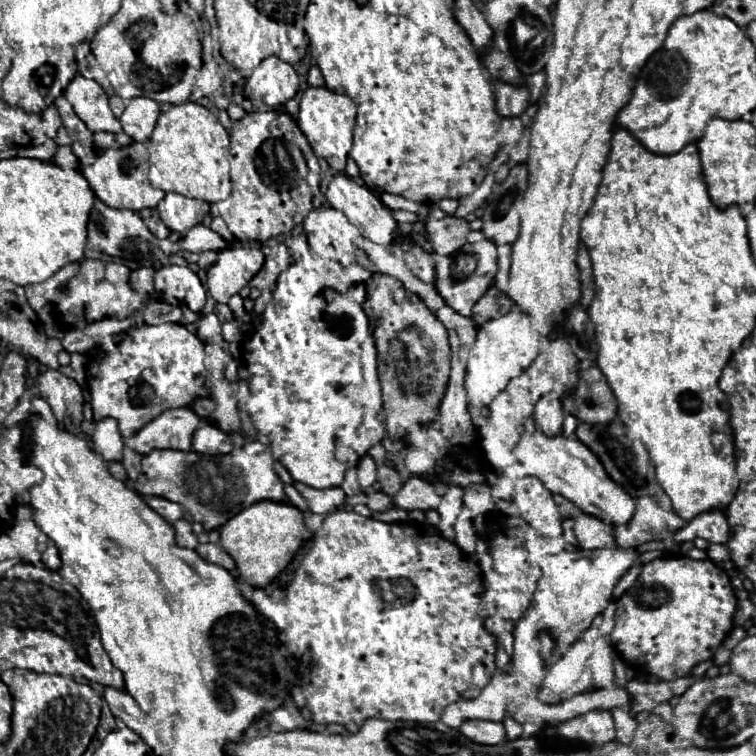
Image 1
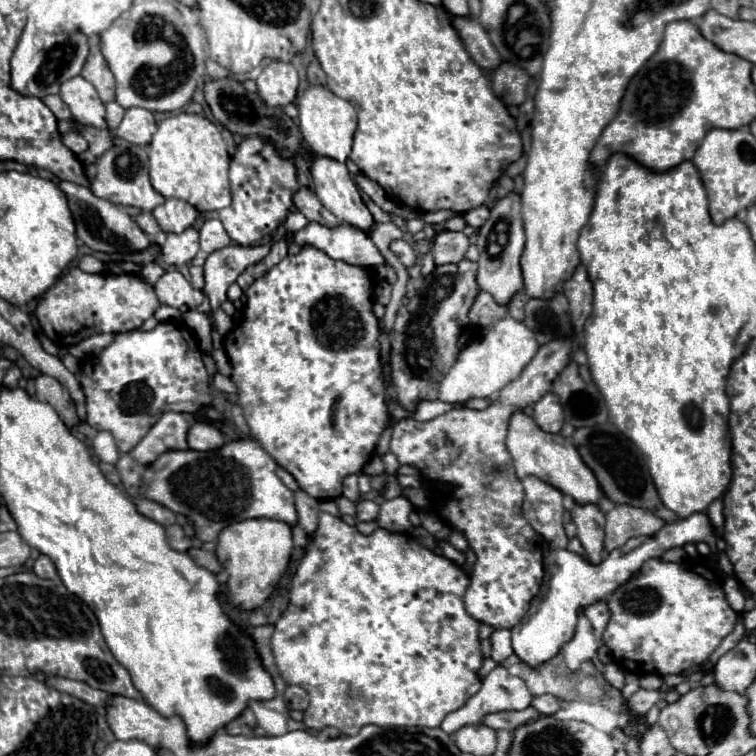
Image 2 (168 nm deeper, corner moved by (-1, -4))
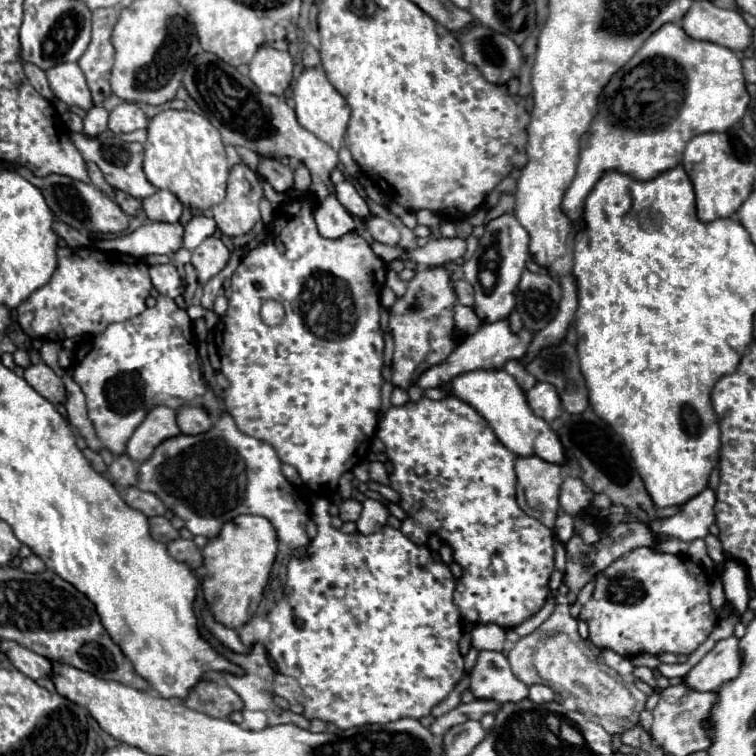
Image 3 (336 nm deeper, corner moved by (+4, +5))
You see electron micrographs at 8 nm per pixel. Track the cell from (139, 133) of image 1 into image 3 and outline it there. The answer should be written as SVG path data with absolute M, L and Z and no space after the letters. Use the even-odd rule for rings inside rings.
M119 103L109 113L107 127L111 133L131 133L131 131L147 127L147 123L149 121L137 103Z

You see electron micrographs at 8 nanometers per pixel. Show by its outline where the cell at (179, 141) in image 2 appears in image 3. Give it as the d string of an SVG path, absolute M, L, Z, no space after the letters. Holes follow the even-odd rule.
M167 109L149 121L143 171L151 185L171 191L185 207L205 211L225 199L229 165L219 131L193 111Z

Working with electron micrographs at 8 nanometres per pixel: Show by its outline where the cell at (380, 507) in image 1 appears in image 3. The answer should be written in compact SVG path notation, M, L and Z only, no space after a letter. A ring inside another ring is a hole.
M355 499L339 503L339 517L341 517L341 521L357 521L359 515L361 515L361 503L357 503Z

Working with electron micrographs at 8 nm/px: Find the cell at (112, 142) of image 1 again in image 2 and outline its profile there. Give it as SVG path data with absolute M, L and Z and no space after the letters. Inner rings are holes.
M84 128L82 136L88 142L88 150L80 154L80 160L84 164L96 164L96 160L114 146L114 132L110 130L98 130L98 128Z

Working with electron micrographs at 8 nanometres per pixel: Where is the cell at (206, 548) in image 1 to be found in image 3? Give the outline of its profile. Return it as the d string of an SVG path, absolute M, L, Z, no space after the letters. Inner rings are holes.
M173 539L169 545L167 545L167 551L173 559L181 561L181 563L187 563L189 567L197 569L203 565L203 555L201 555L201 549L195 547L193 541L187 541L187 539Z

